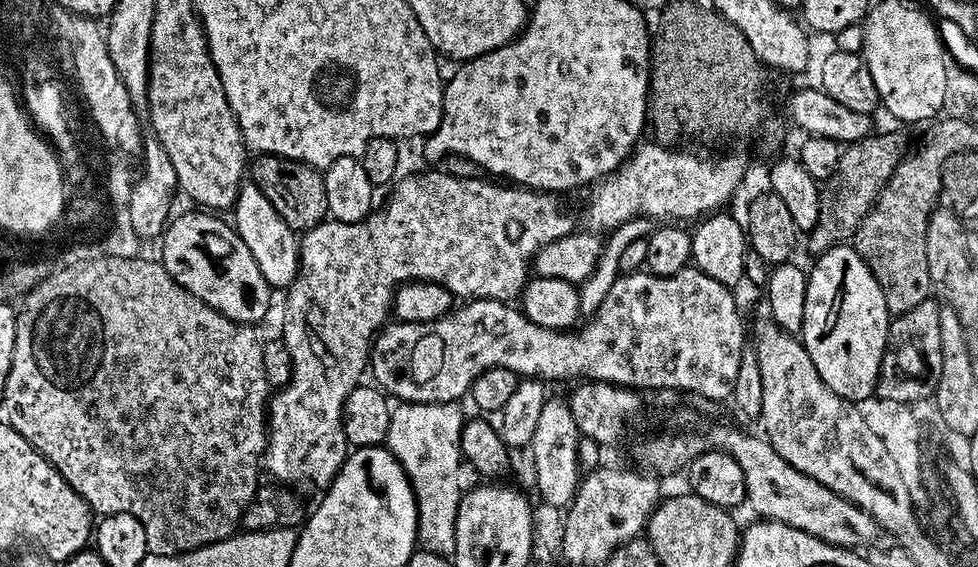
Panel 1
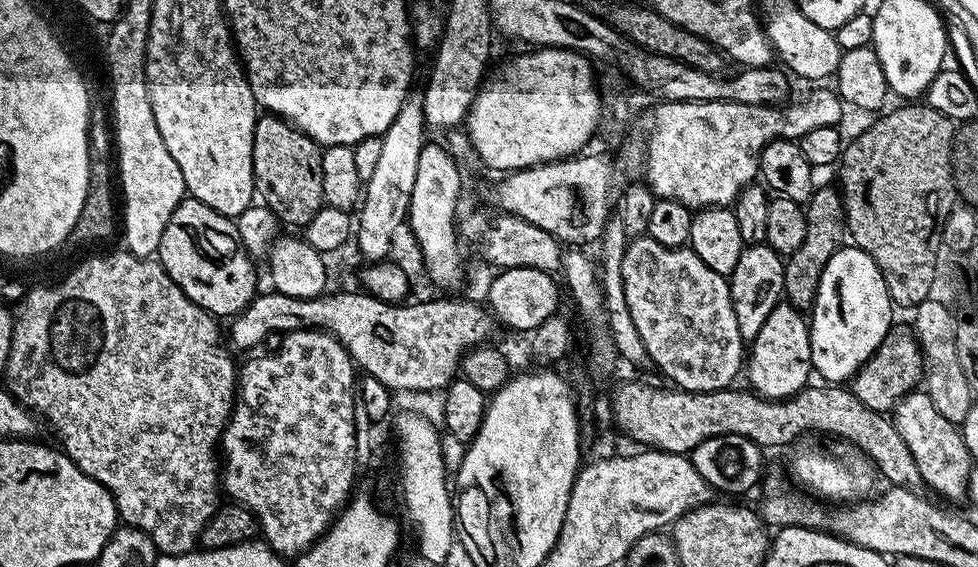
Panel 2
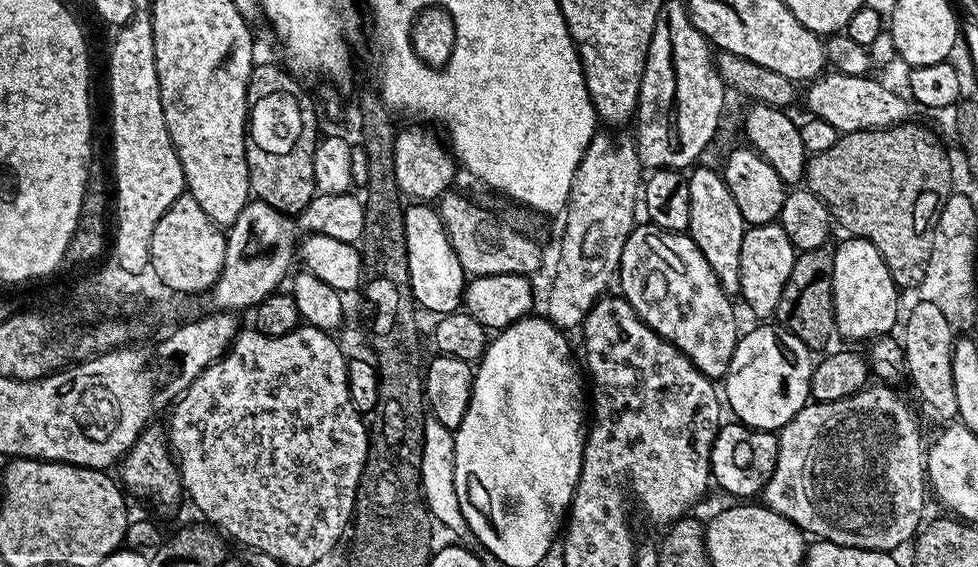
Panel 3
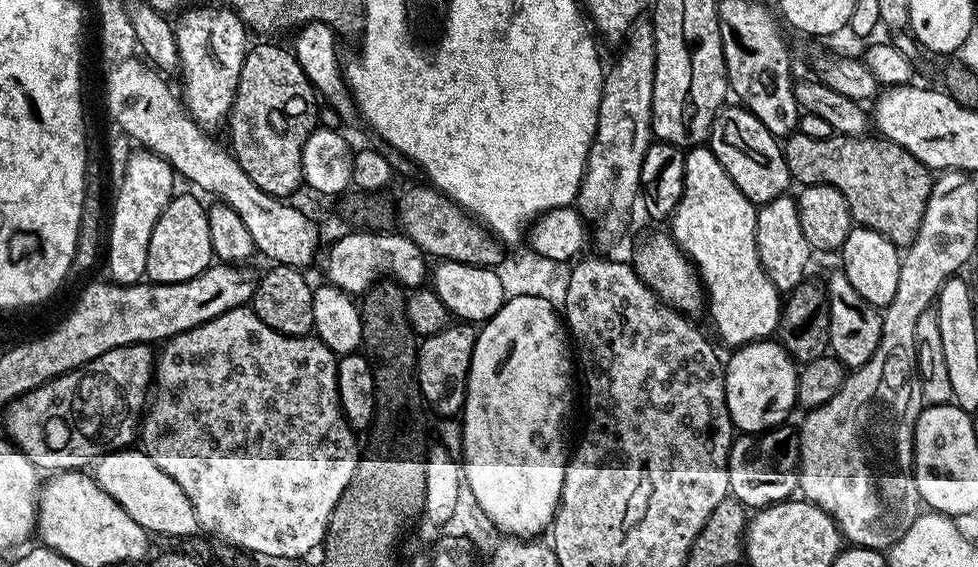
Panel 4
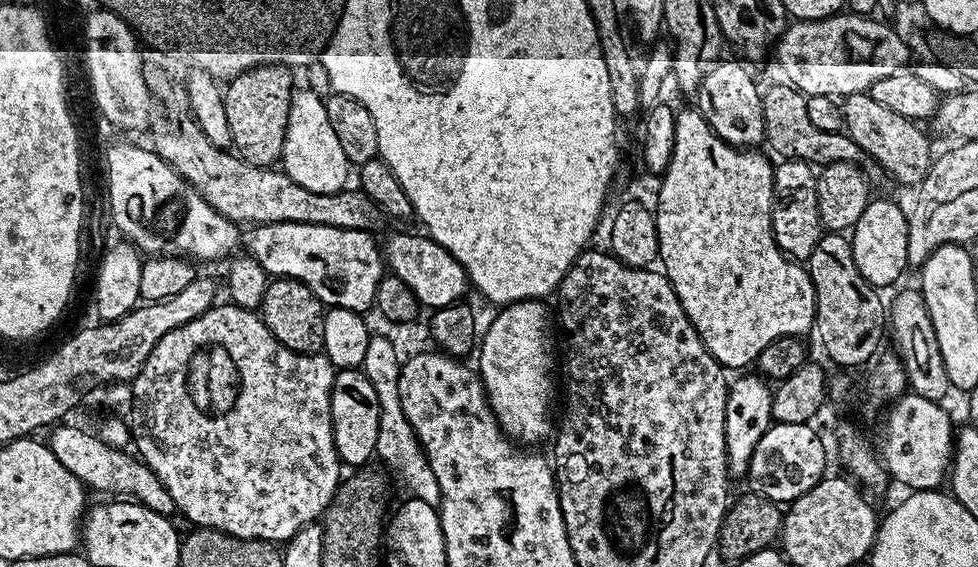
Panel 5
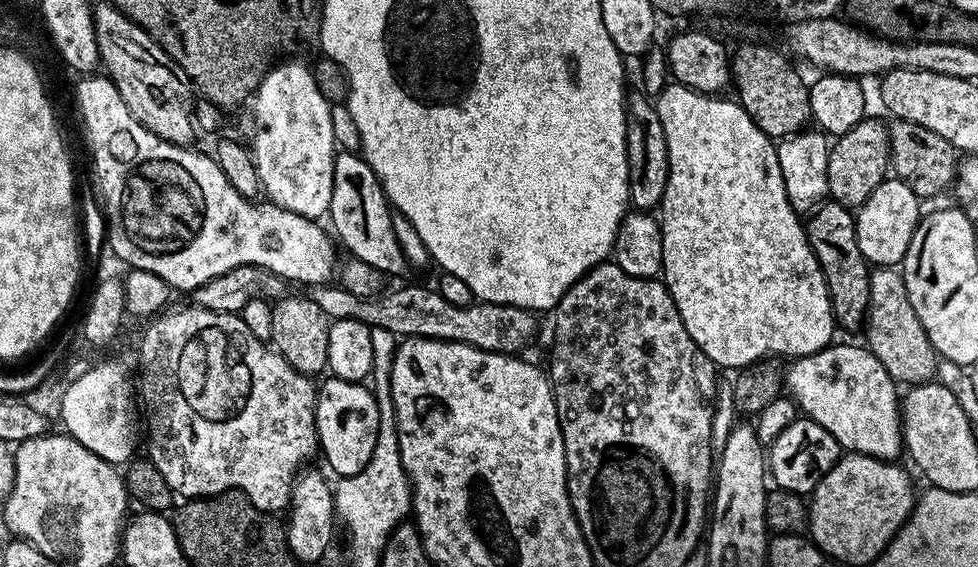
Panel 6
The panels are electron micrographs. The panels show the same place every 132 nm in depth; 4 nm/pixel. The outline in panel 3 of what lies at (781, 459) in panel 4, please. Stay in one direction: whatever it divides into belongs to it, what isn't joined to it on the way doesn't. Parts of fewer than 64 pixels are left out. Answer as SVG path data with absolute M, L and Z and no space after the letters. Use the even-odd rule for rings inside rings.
M739 422L725 423L716 432L714 446L710 450L710 466L715 487L725 488L732 498L756 498L763 493L768 479L774 474L781 441L776 432L762 432L747 428Z

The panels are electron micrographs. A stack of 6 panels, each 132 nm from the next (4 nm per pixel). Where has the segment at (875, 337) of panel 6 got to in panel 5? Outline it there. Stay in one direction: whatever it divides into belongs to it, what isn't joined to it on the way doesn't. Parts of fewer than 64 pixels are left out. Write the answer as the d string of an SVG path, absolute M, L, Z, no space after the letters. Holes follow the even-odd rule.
M919 287L904 288L896 297L890 300L890 328L896 331L900 339L899 355L908 371L908 388L922 398L940 402L944 395L950 392L946 378L946 366L942 366L942 354L938 350L938 338L934 334L934 322L930 322L930 314L926 310L924 295Z

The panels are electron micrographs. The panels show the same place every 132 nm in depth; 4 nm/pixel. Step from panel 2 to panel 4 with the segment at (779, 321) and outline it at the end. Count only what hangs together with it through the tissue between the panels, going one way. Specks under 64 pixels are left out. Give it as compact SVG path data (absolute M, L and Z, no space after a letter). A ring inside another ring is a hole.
M772 338L739 345L733 352L724 364L726 406L733 425L744 434L763 434L783 425L792 408L797 407L796 361Z

